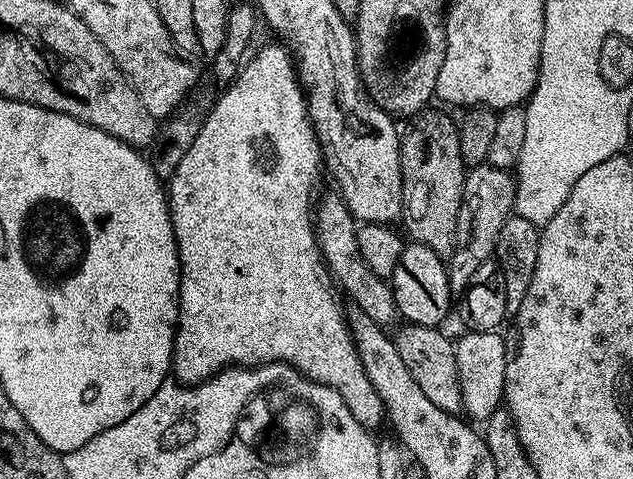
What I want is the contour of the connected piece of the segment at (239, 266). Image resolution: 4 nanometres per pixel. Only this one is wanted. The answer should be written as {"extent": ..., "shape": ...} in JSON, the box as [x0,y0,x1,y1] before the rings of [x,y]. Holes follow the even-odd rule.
{"extent":[166,43,386,429],"shape":[[[276,43],[262,48],[256,56],[253,54],[241,66],[236,78],[221,90],[224,92],[218,95],[211,111],[205,115],[198,137],[194,137],[190,149],[186,149],[186,157],[182,157],[182,162],[178,164],[178,169],[173,173],[166,187],[176,248],[180,254],[180,321],[176,325],[171,374],[185,385],[195,385],[204,383],[219,371],[227,371],[233,365],[261,367],[264,363],[287,363],[306,378],[326,385],[340,394],[342,401],[346,401],[346,409],[354,413],[354,421],[358,421],[358,425],[376,429],[376,426],[380,422],[384,423],[386,419],[384,402],[382,397],[378,397],[374,385],[370,385],[370,377],[366,377],[366,369],[362,369],[358,349],[352,340],[352,330],[348,327],[346,307],[340,304],[341,296],[338,294],[336,284],[332,282],[328,266],[324,264],[320,242],[316,239],[313,207],[314,200],[317,198],[316,186],[320,183],[320,171],[322,175],[322,168],[325,166],[324,153],[320,149],[316,130],[312,128],[308,116],[308,101],[304,88],[300,85],[300,76],[296,73],[296,64],[287,46]],[[268,150],[272,150],[272,163],[267,163],[260,156],[260,151]]]}

